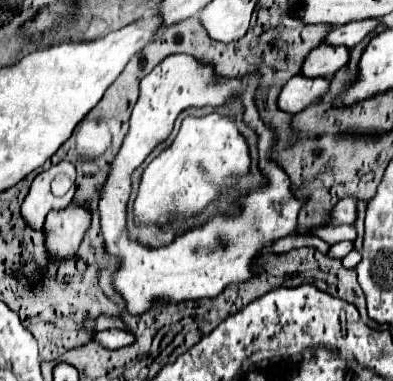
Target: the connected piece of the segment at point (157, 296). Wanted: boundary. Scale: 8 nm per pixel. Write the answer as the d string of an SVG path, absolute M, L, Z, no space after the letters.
M171 54L165 60L161 60L139 84L139 98L137 104L133 106L131 118L129 118L129 132L113 158L109 166L109 176L105 184L99 190L99 214L101 214L101 234L105 242L105 252L111 258L117 258L117 268L113 272L113 288L121 294L125 300L125 312L131 316L141 316L153 308L153 302L183 302L183 300L199 300L199 298L215 298L219 296L229 284L239 284L251 280L257 272L257 258L263 248L269 244L277 242L283 236L289 236L297 232L297 217L302 207L303 201L297 198L291 190L291 180L285 170L281 170L279 164L273 164L275 160L269 160L265 166L259 164L259 168L269 176L269 186L265 190L249 192L243 198L243 210L239 216L227 218L227 216L215 216L201 228L193 228L183 236L177 236L169 246L165 248L145 248L135 240L129 240L127 230L125 230L125 204L129 200L129 190L131 190L131 172L147 158L149 150L153 150L161 140L169 136L169 126L173 126L177 114L183 108L189 106L219 106L227 98L231 98L237 92L243 92L241 88L241 78L227 78L223 80L221 76L215 74L213 64L203 64L191 54Z

